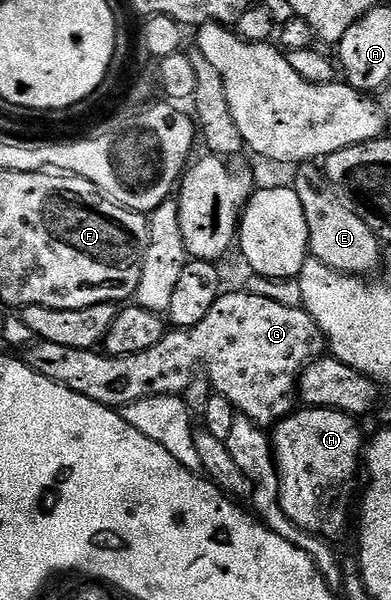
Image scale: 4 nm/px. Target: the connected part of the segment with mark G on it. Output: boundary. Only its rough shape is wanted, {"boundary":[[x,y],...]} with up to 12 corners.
{"boundary":[[225,291],[133,356],[37,339],[22,359],[108,408],[204,367],[259,428],[298,404],[326,341],[303,307]]}

